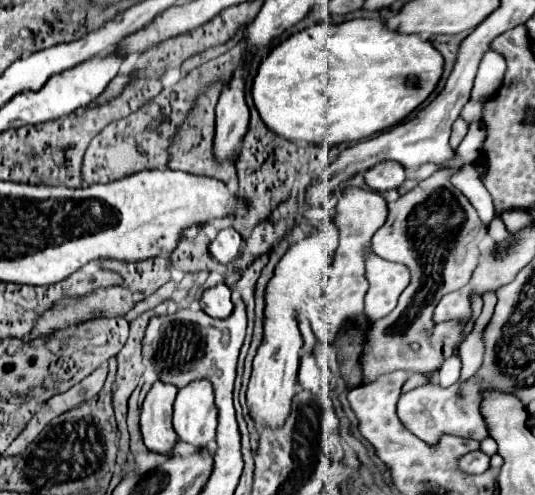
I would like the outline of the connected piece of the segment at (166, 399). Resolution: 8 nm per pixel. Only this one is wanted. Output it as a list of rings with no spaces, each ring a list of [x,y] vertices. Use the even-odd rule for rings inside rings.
[[[157,380],[145,396],[143,412],[141,412],[141,432],[145,446],[157,454],[167,454],[177,434],[171,424],[173,400],[177,396],[177,388],[173,384]]]

